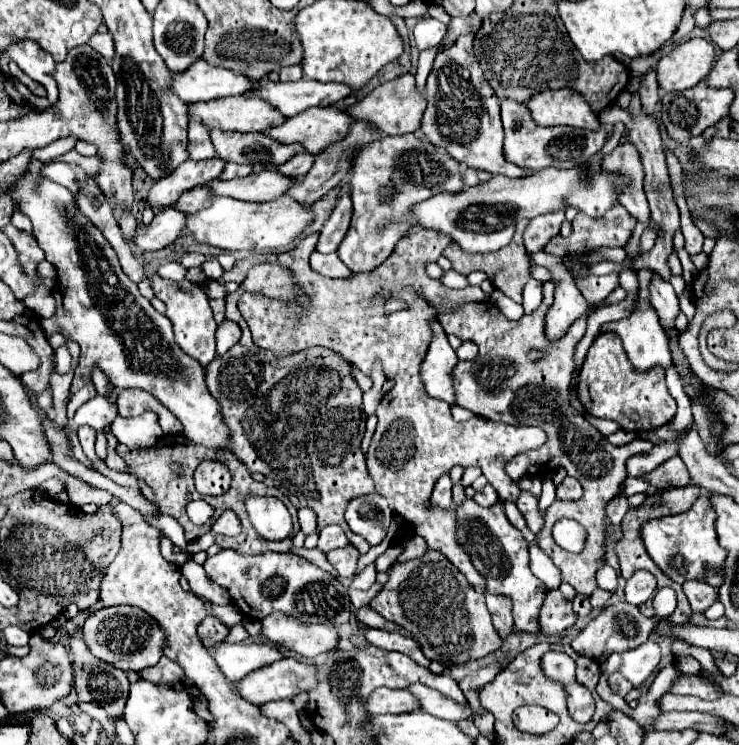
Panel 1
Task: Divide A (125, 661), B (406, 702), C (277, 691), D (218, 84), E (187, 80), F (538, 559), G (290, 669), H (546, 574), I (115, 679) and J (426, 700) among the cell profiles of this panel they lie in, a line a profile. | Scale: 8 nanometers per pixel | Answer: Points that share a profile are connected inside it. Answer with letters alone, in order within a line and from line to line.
A
B
C G
D E
F H
I
J

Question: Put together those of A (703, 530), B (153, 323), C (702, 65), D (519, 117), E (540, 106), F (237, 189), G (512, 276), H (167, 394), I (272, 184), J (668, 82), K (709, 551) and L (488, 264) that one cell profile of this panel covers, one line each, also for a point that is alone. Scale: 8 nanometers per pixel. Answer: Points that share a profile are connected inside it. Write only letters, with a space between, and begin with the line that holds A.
A K
B H
C J
D
E
F I
G L

